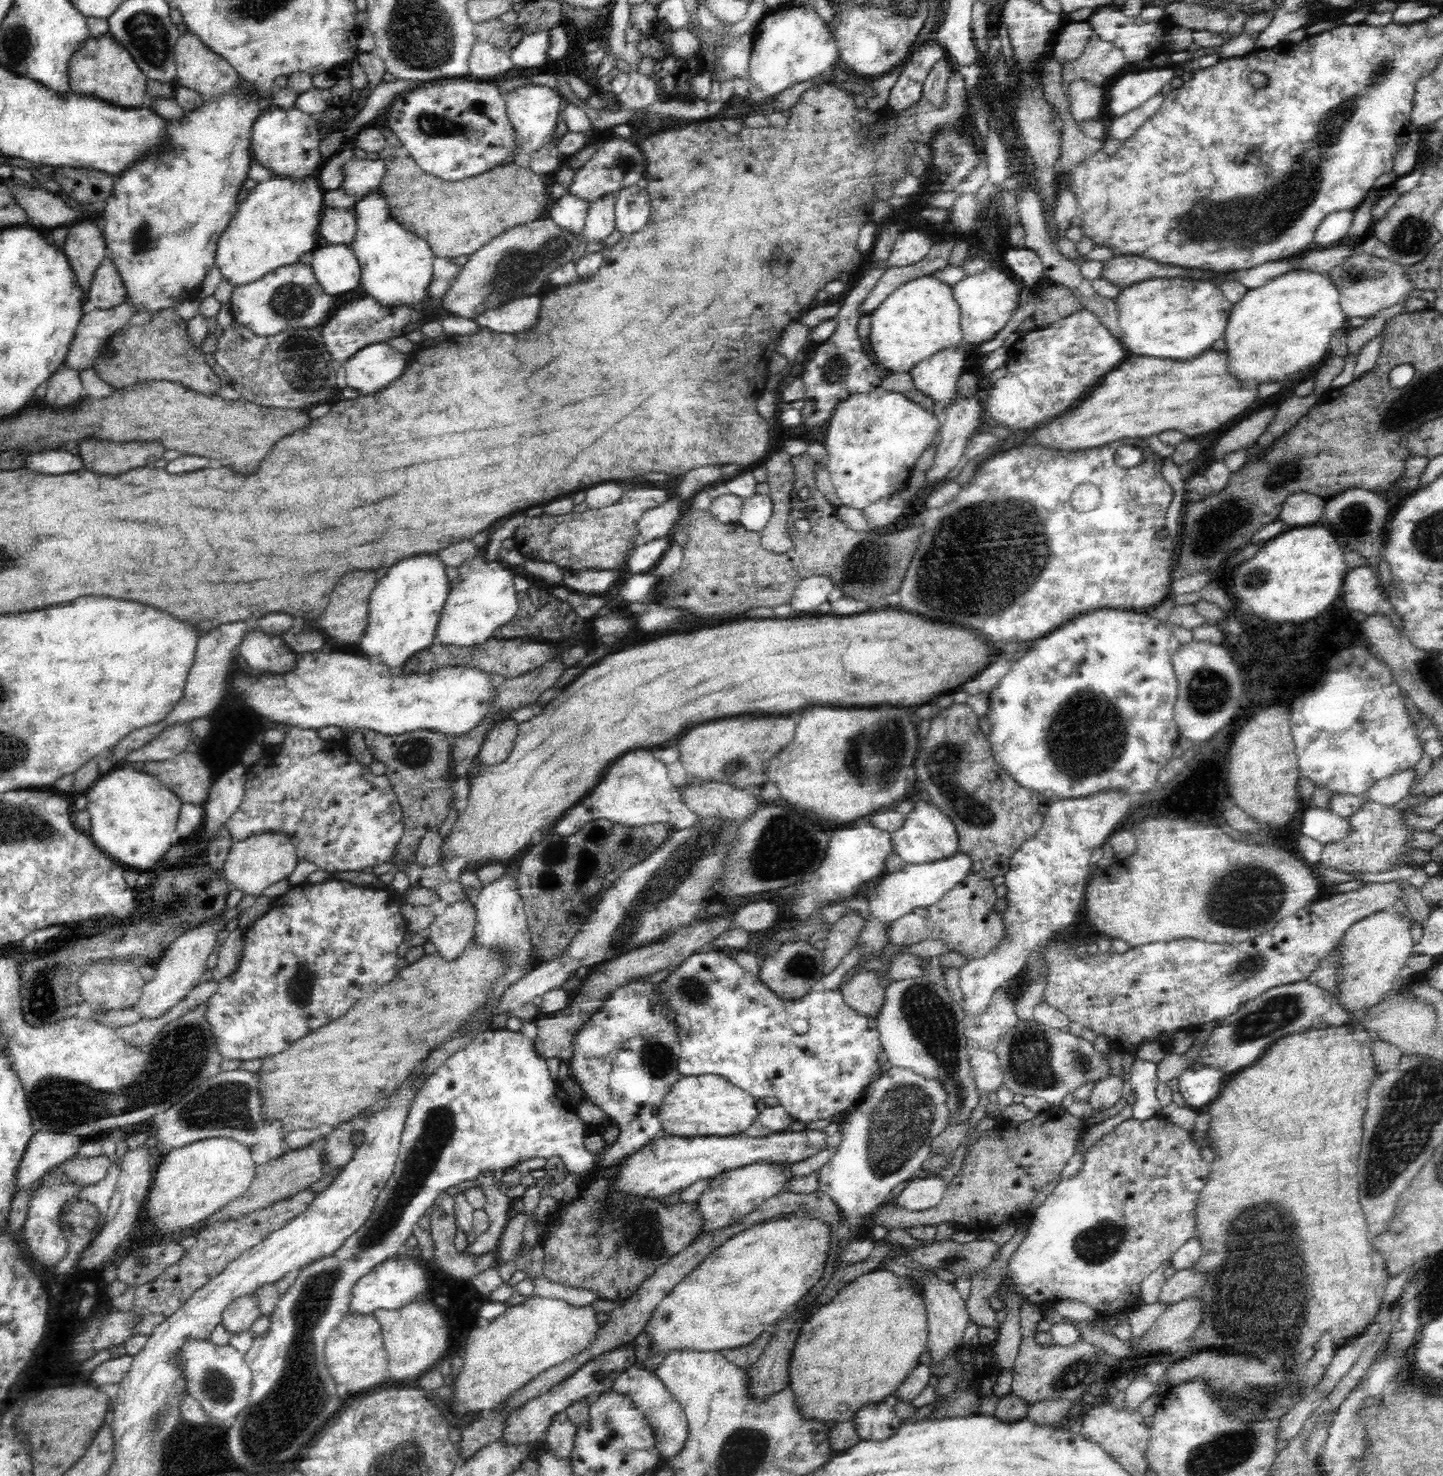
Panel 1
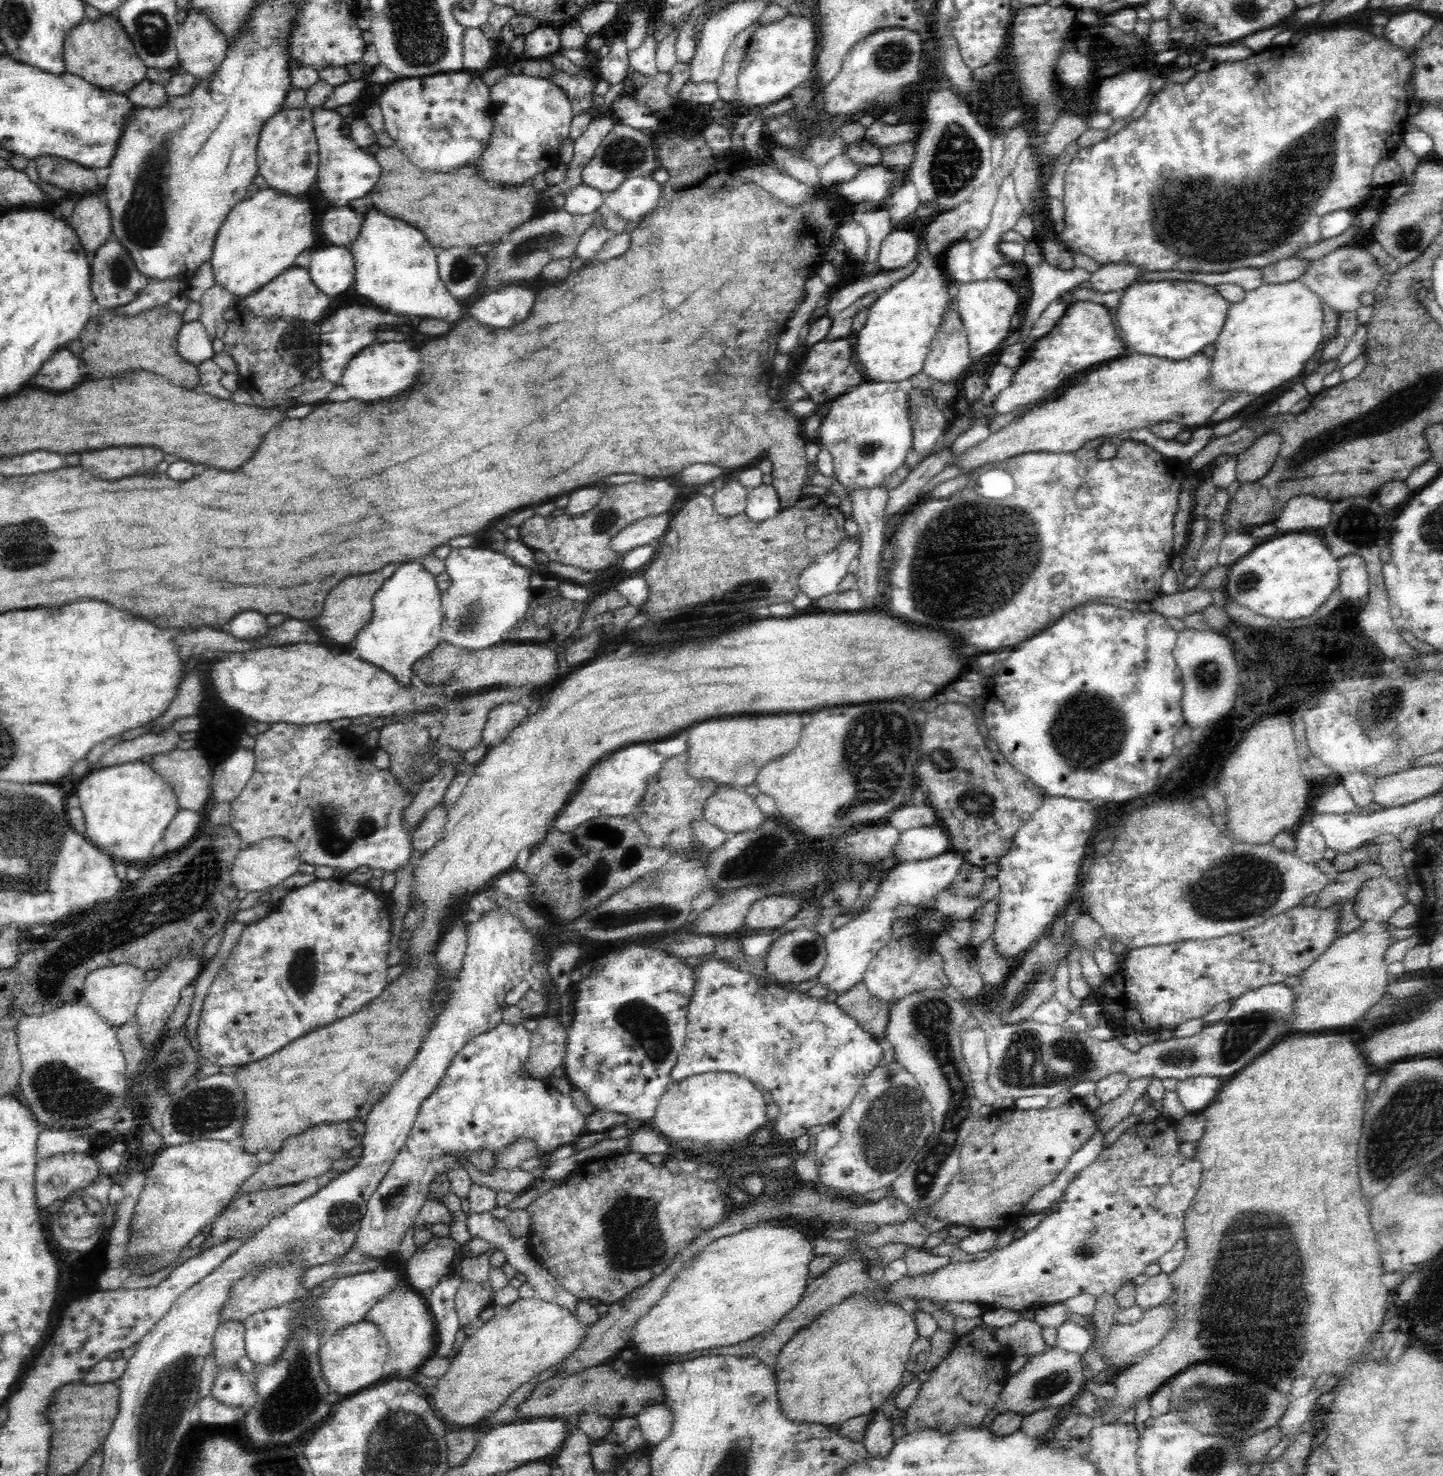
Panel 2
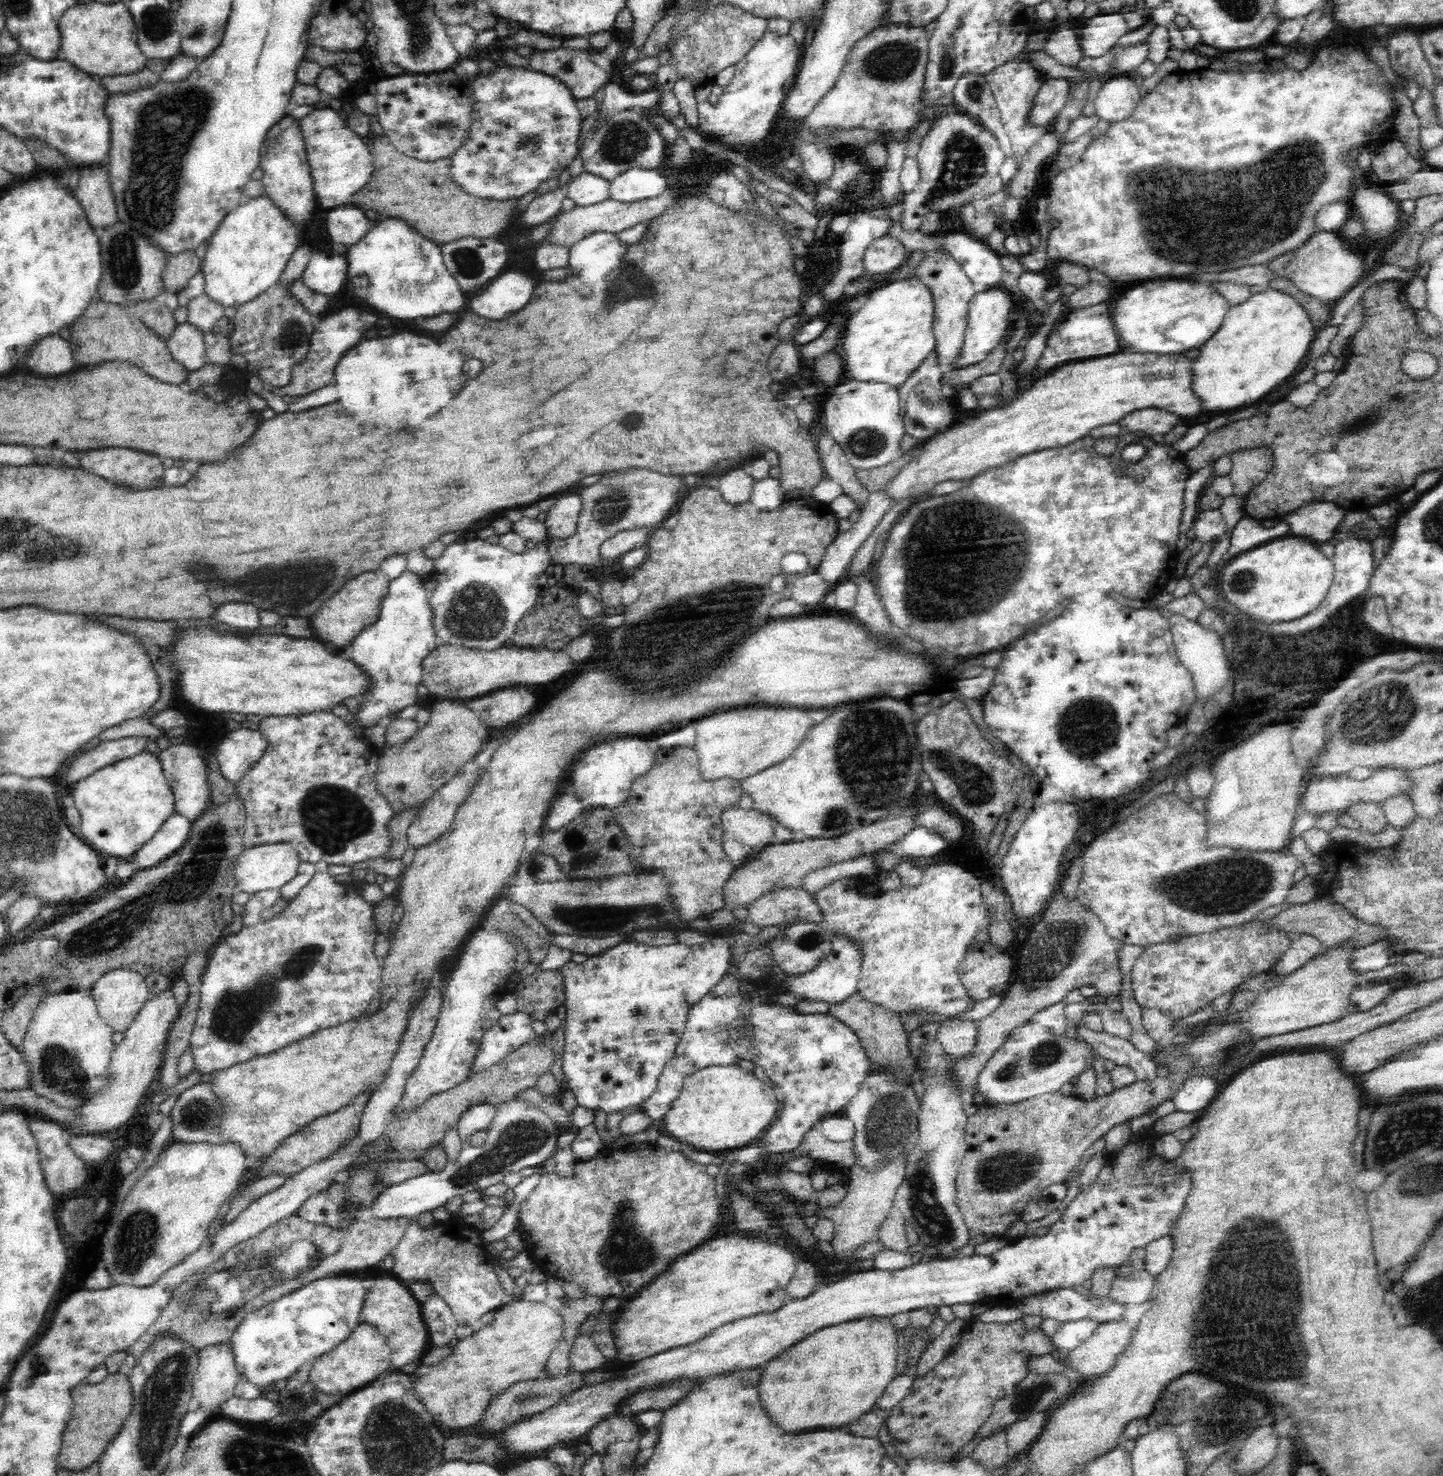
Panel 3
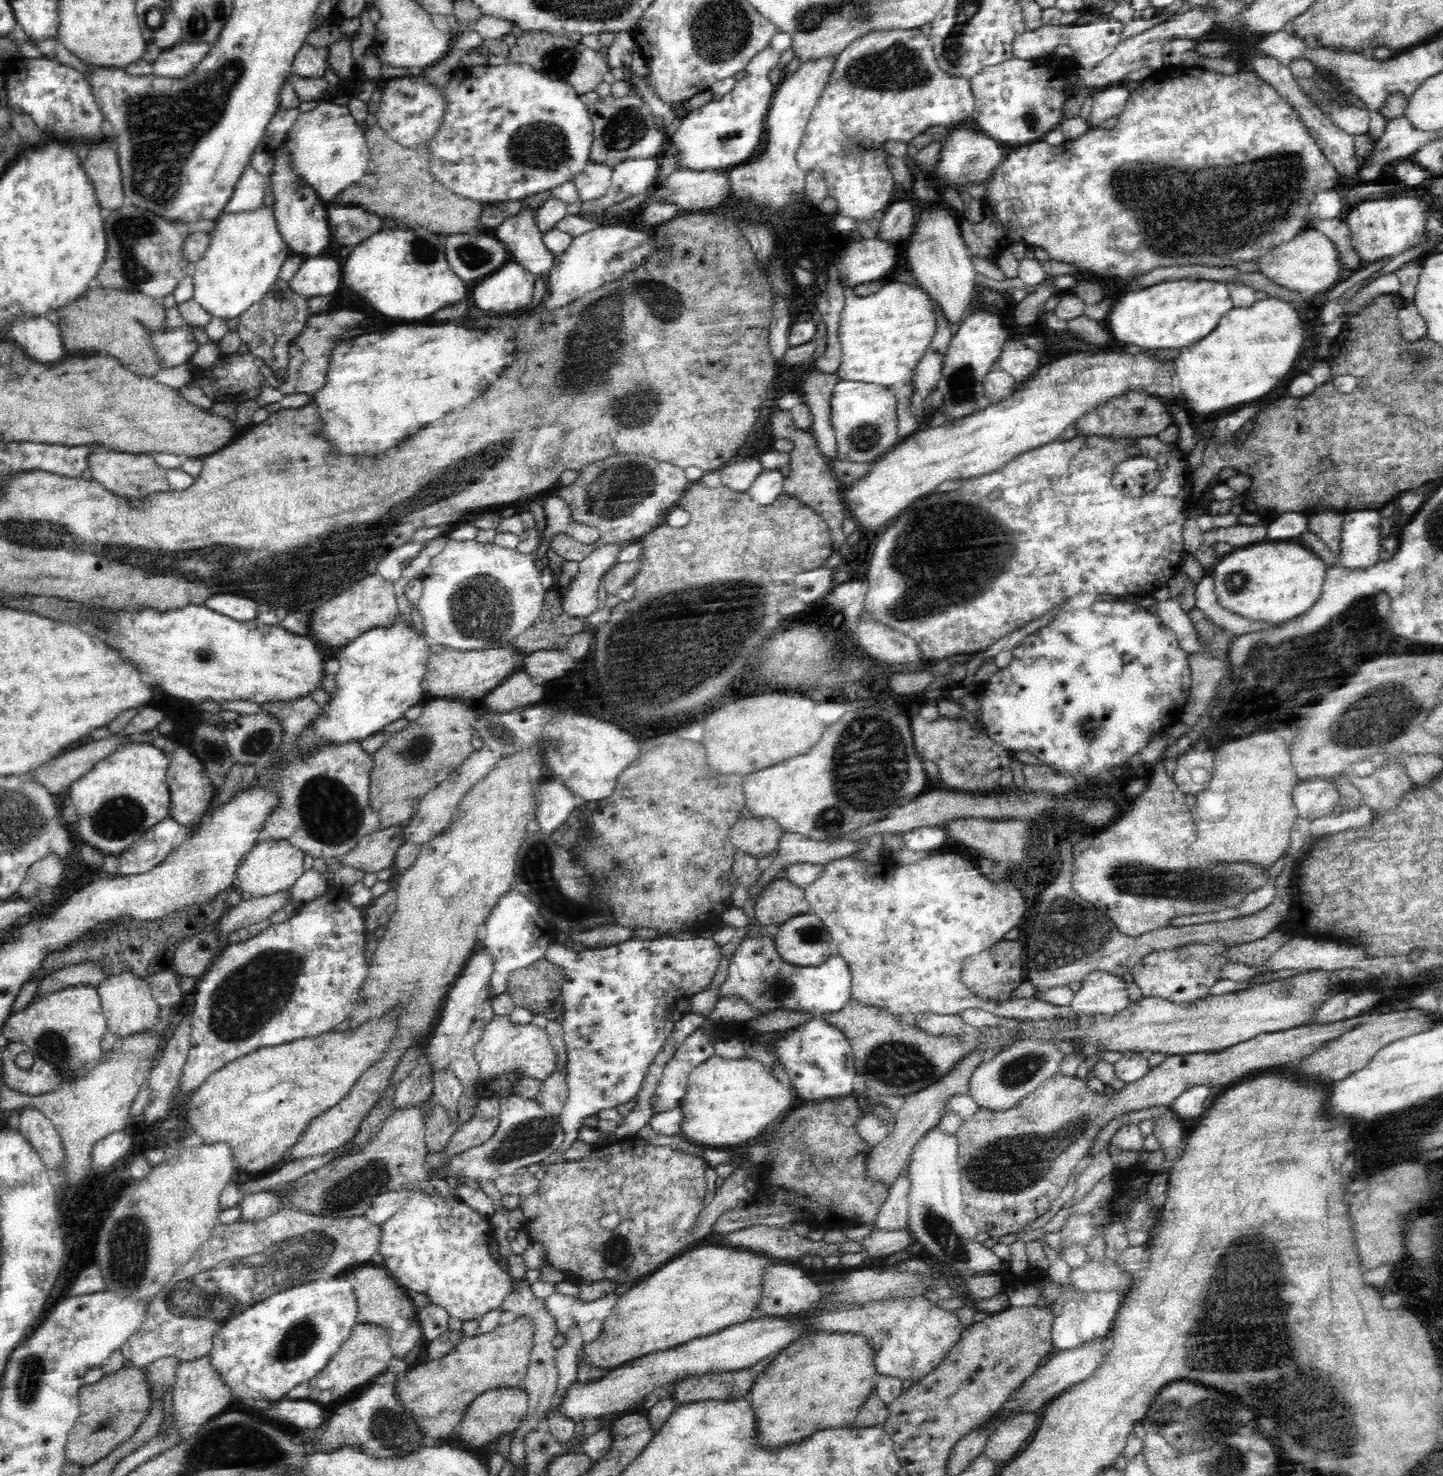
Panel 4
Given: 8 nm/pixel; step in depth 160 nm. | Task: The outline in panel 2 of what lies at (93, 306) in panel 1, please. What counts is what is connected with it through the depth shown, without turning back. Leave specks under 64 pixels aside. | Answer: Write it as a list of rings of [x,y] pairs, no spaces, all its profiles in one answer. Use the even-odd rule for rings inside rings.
[[[111,237],[106,240],[100,248],[96,250],[91,258],[91,291],[93,292],[94,301],[104,310],[120,308],[130,304],[138,292],[146,286],[150,280],[136,268],[135,261],[131,259],[127,248],[120,244],[119,240]]]

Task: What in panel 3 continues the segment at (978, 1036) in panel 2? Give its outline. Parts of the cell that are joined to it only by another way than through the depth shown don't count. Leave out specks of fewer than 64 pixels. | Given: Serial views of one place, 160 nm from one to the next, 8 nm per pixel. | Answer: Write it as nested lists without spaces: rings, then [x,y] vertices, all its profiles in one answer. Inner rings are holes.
[[[947,1020],[941,1023],[936,1039],[941,1042],[944,1051],[958,1060],[968,1057],[976,1046],[978,1036],[977,1022],[972,1020]]]

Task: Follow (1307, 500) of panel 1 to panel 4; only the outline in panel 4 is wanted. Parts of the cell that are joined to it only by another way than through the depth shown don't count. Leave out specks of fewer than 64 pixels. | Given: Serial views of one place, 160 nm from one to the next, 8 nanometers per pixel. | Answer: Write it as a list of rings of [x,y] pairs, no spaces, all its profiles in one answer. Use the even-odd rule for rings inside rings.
[[[1330,510],[1318,512],[1316,516],[1308,517],[1307,531],[1315,534],[1331,551],[1338,554],[1342,542],[1343,516],[1344,514],[1336,514]]]

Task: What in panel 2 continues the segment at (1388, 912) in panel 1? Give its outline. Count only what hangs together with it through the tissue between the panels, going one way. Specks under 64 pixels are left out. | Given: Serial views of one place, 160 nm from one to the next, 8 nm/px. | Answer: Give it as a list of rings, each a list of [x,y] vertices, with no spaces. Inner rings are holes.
[[[1364,921],[1359,929],[1336,938],[1304,972],[1300,972],[1302,986],[1298,986],[1298,1002],[1294,1006],[1296,1018],[1290,1022],[1290,1030],[1312,1033],[1312,1030],[1348,1026],[1364,1017],[1386,994],[1384,989],[1389,986],[1391,974],[1384,954],[1395,942],[1386,926],[1388,922]]]

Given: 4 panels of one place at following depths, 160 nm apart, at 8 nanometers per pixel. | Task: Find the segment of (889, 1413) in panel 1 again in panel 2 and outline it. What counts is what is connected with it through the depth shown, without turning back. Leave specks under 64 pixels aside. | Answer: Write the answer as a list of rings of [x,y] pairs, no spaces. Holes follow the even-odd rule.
[[[880,1409],[873,1413],[868,1423],[864,1438],[861,1440],[874,1459],[886,1459],[894,1446],[892,1422]]]

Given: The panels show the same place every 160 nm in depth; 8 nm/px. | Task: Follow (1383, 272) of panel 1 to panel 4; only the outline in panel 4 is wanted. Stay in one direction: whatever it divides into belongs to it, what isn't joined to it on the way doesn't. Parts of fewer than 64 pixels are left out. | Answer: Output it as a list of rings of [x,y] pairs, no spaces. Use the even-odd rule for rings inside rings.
[[[1311,227],[1297,233],[1292,240],[1284,241],[1284,244],[1278,244],[1276,248],[1270,248],[1264,256],[1258,256],[1255,262],[1259,264],[1260,273],[1272,279],[1274,283],[1302,294],[1308,292],[1308,298],[1312,298],[1314,294],[1321,298],[1340,283],[1340,269],[1346,266],[1346,262],[1338,255],[1334,241]]]

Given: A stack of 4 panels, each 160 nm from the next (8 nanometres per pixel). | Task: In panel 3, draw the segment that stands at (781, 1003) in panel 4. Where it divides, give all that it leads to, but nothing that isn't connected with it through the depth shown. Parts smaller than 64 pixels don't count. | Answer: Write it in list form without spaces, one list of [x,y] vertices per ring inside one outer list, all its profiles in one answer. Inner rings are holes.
[[[833,935],[830,952],[822,959],[820,964],[810,972],[790,976],[786,974],[770,974],[770,978],[776,982],[780,980],[784,984],[786,994],[794,992],[806,1001],[827,1002],[830,1005],[843,1003],[857,992],[858,980],[860,978],[861,952],[860,943],[852,942],[852,939],[842,939],[840,935]]]

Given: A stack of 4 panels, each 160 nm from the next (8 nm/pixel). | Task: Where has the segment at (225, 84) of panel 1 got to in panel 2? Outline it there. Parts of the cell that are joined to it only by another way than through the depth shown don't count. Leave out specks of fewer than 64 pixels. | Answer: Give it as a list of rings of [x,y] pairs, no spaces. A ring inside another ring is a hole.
[[[188,8],[187,17],[179,24],[176,36],[178,68],[190,73],[196,80],[204,80],[209,74],[216,73],[221,62],[225,60],[225,54],[229,50],[228,42],[222,29],[216,29],[214,20],[207,16],[206,12],[197,12],[195,8]]]

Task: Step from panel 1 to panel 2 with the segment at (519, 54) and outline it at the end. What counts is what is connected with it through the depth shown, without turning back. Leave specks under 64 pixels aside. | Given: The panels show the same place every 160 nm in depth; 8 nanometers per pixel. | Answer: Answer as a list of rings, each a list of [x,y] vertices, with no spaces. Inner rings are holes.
[[[541,26],[525,37],[524,52],[520,58],[527,60],[547,59],[561,48],[561,32],[556,28]]]

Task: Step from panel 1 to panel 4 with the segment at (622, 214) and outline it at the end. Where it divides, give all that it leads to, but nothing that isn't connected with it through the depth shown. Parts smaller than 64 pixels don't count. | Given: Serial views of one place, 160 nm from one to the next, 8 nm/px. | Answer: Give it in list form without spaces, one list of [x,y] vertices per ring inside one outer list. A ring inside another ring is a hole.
[[[655,154],[648,157],[630,157],[629,160],[621,161],[613,169],[608,192],[598,200],[582,201],[579,214],[591,214],[592,211],[599,211],[626,198],[646,194],[648,188],[657,181],[660,167],[659,155]]]

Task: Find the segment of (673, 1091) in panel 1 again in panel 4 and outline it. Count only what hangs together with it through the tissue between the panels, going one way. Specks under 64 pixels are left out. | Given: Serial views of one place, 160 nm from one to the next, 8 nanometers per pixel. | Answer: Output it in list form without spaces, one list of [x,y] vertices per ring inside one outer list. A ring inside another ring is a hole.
[[[720,1056],[709,1057],[689,1074],[685,1095],[680,1099],[679,1107],[683,1111],[682,1134],[694,1145],[742,1147],[752,1139],[765,1134],[796,1106],[798,1100],[792,1088],[786,1088],[772,1075],[772,1069],[760,1061],[750,1058],[731,1060]]]

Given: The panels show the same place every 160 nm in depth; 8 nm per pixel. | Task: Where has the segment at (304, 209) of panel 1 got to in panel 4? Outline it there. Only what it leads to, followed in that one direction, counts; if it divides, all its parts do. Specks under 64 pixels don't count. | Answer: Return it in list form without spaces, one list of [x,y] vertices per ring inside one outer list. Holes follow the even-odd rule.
[[[262,206],[256,210],[241,213],[223,213],[216,220],[209,247],[191,268],[193,299],[212,317],[226,320],[239,317],[244,311],[251,308],[252,304],[260,302],[270,286],[279,279],[278,272],[288,254],[290,251],[276,226],[273,208]]]

